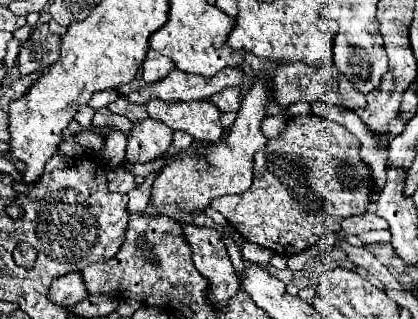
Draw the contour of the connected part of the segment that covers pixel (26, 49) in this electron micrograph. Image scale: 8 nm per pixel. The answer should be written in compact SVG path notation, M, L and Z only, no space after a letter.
M38 24L30 34L30 38L20 48L18 54L20 74L26 76L32 72L40 72L50 64L54 64L58 56L58 46L60 46L60 36L54 36L48 30L48 24Z

